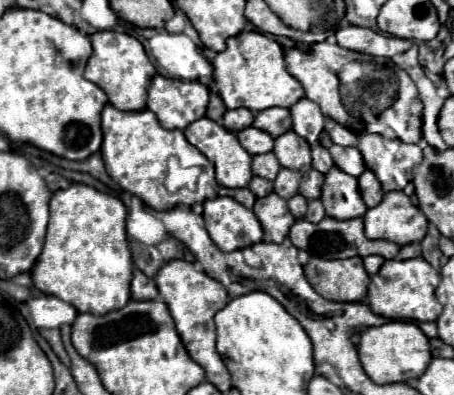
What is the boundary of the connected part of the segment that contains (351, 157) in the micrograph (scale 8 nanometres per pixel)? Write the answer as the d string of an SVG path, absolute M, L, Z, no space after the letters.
M333 145L333 147L329 149L329 153L331 153L331 157L333 157L335 165L337 165L339 169L343 169L345 173L353 175L353 177L359 177L359 175L367 169L367 167L365 167L365 163L363 163L361 153L359 153L355 147L341 147L341 145Z

